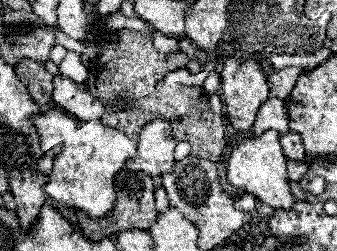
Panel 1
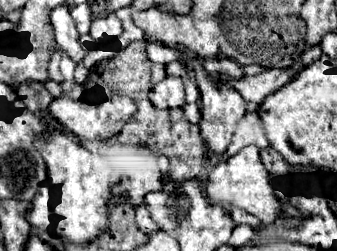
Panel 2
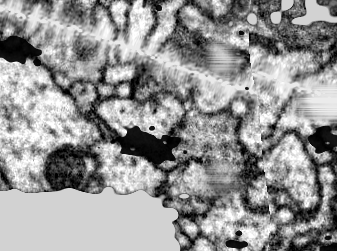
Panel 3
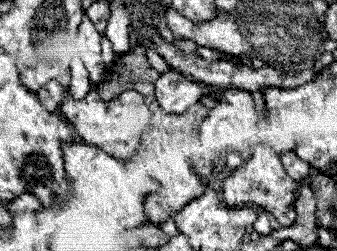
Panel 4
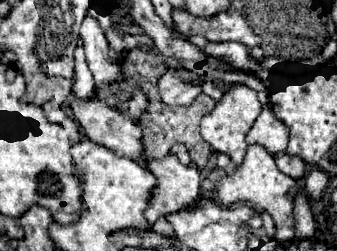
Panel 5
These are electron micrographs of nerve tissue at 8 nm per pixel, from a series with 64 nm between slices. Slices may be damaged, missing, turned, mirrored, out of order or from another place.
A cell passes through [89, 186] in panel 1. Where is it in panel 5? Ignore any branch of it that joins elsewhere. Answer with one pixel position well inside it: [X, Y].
[113, 193]

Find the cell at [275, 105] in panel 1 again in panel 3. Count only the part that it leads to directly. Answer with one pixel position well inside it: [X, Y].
[294, 118]

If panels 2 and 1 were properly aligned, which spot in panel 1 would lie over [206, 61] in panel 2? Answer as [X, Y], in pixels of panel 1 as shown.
[212, 59]

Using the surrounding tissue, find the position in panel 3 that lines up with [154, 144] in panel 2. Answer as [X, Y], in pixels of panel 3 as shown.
[197, 142]

